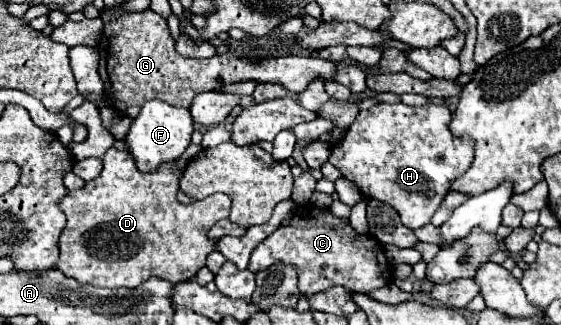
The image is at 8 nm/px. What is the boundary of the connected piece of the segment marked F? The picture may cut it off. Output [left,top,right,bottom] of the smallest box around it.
[126,100,194,172]

